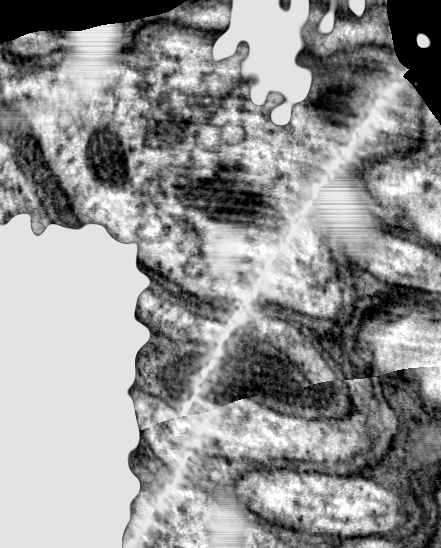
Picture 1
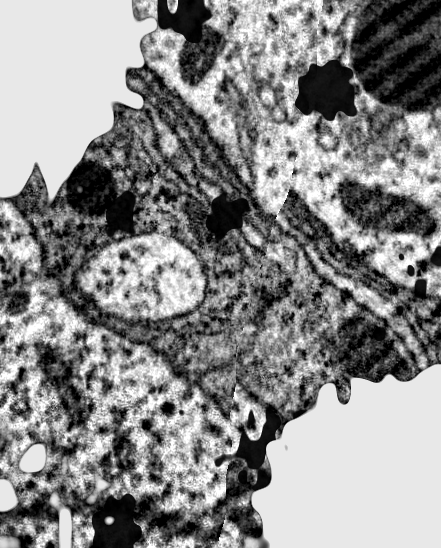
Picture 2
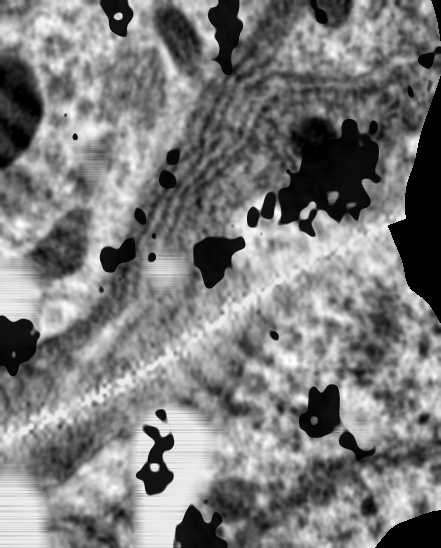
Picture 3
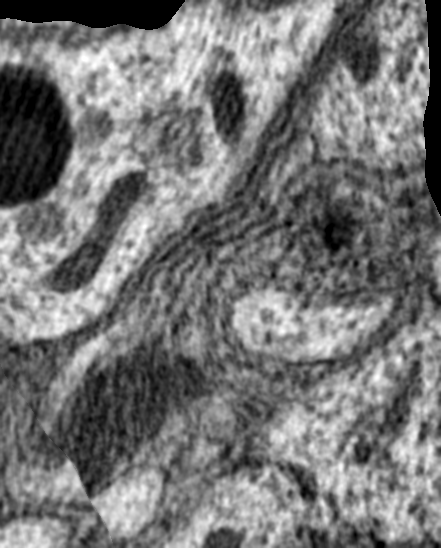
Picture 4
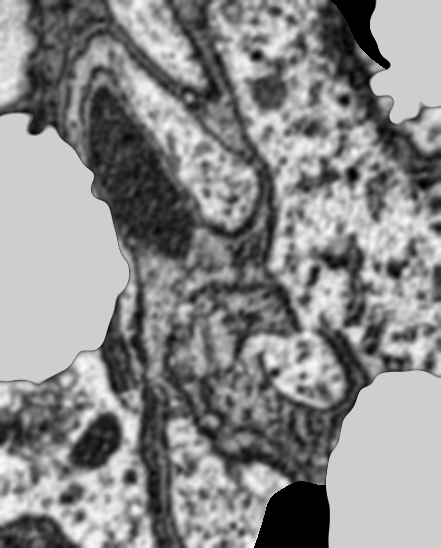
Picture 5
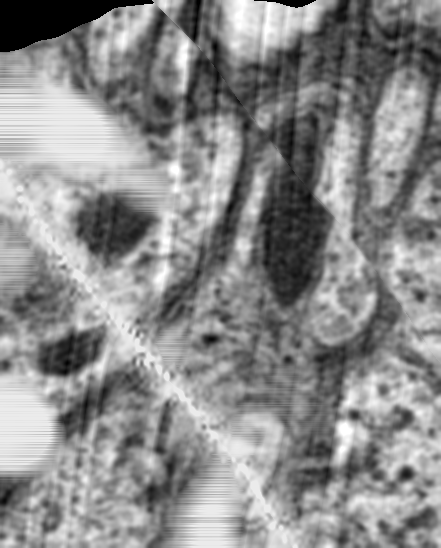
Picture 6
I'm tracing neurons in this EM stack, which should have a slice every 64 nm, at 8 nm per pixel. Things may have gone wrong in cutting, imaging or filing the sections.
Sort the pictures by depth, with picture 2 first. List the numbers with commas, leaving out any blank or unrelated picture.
2, 3, 4, 5, 6, 1

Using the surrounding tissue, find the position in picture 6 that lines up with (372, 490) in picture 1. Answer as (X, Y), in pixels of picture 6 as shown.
(383, 108)

